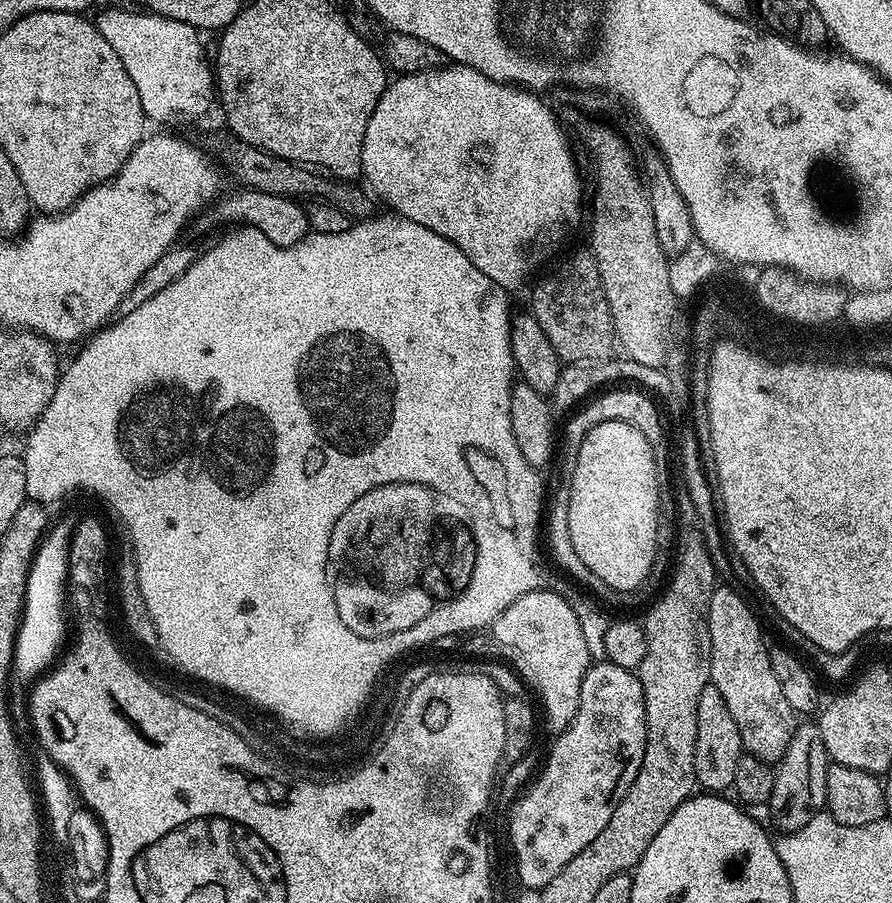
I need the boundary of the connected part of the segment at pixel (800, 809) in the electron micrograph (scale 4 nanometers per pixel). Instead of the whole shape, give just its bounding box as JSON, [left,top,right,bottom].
[767,723,829,833]

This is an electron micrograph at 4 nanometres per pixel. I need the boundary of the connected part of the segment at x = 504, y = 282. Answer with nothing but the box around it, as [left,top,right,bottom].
[360,63,581,290]

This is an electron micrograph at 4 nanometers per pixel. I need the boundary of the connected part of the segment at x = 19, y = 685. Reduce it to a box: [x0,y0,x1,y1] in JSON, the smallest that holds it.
[9,512,79,720]

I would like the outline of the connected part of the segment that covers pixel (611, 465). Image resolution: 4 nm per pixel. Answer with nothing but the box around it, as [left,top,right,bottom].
[568,420,662,594]

